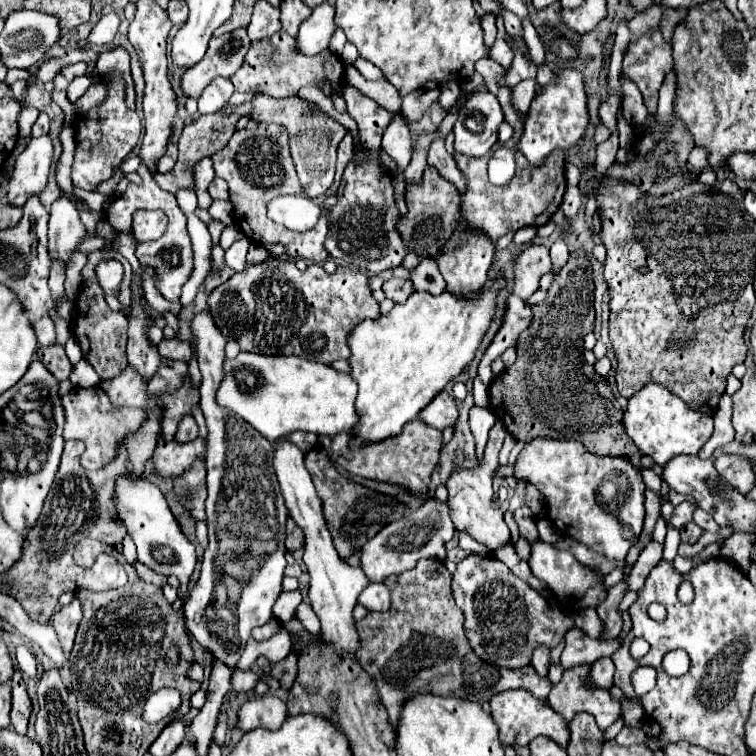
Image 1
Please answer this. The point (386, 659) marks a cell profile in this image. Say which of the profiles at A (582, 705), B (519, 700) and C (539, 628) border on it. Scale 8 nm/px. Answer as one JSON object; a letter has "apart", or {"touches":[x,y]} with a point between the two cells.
{"A":{"touches":[549,692]},"B":{"touches":[517,689]},"C":{"touches":[467,637]}}

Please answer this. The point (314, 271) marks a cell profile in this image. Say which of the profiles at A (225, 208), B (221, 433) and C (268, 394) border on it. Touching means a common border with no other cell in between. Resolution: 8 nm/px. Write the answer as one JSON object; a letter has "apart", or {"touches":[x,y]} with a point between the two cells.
{"A":"apart","B":{"touches":[216,324]},"C":{"touches":[286,354]}}

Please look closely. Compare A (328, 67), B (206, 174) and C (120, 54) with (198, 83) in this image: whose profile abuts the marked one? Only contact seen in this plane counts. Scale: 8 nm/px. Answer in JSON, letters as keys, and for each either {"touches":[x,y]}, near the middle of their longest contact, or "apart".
{"A":{"touches":[242,62]},"B":"apart","C":"apart"}

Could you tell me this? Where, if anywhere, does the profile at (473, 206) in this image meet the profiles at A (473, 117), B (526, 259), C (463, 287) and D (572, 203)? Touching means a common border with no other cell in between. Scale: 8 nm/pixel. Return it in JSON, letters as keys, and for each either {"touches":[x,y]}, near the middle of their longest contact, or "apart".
{"A":{"touches":[472,157]},"B":"apart","C":{"touches":[477,232]},"D":{"touches":[563,197]}}

